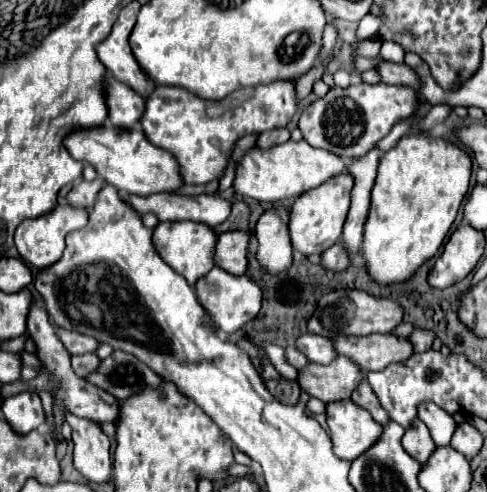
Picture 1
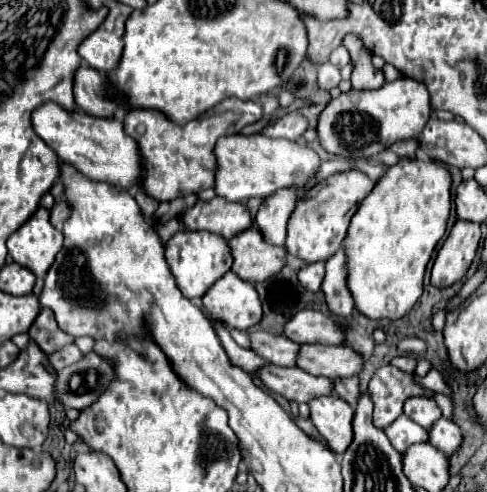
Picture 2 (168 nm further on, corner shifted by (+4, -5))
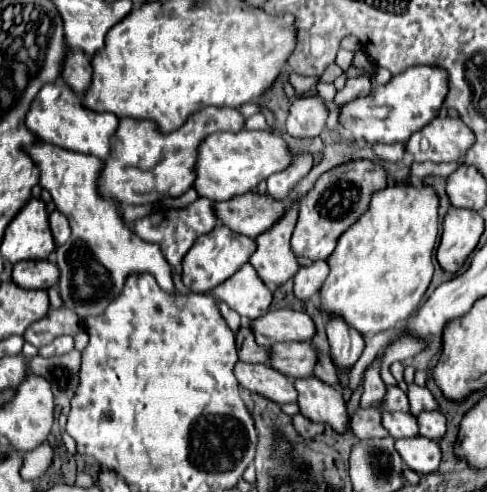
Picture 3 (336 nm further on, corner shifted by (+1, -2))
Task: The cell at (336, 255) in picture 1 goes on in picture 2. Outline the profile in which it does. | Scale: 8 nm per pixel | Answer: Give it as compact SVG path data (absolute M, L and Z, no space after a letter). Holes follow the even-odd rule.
M323 261L315 263L315 265L305 265L299 269L299 281L309 291L319 291L323 277L325 277L325 263Z

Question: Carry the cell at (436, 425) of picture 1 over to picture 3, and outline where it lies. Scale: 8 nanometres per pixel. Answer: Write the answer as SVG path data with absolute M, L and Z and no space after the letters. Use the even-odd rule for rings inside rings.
M414 382L408 386L408 400L410 400L412 414L420 414L424 410L438 410L438 404L436 404L434 396L430 394L430 390L422 388Z

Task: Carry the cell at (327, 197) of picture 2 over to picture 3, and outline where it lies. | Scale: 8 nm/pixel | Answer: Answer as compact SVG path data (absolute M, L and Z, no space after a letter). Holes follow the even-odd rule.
M354 160L350 164L338 166L318 178L314 188L298 204L298 224L292 234L292 250L298 258L306 260L326 260L342 232L352 226L358 216L368 210L374 192L388 186L388 172L376 160Z

